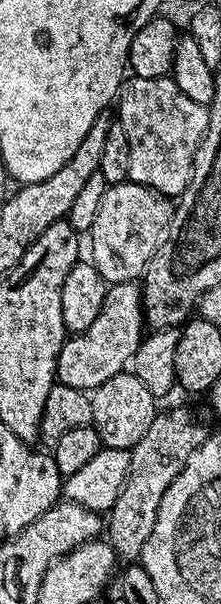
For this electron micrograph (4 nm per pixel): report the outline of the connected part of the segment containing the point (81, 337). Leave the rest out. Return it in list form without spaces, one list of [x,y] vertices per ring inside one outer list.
[[[135,282],[110,285],[105,302],[101,302],[101,314],[97,314],[89,330],[68,335],[63,341],[55,367],[58,383],[90,393],[101,386],[101,382],[109,382],[113,374],[124,371],[130,365],[144,335],[143,293],[140,285]]]

